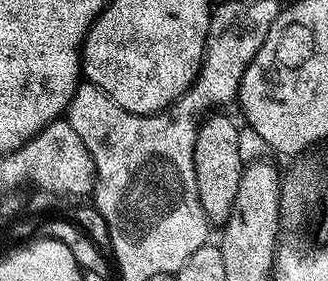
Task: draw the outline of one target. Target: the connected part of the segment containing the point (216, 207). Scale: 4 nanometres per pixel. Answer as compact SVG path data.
M210 112L201 120L195 136L193 159L195 160L195 182L199 184L199 202L207 212L210 223L224 224L231 216L231 204L239 193L239 176L245 171L245 162L240 158L239 126L225 112Z

